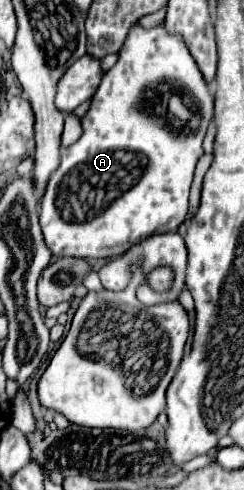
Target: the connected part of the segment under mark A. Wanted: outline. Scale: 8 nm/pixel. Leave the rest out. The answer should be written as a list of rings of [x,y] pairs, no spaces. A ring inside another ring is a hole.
[[[133,23],[129,35],[119,51],[115,67],[111,67],[91,101],[89,111],[81,119],[83,135],[77,143],[69,145],[61,153],[59,169],[47,181],[45,195],[41,199],[41,229],[47,241],[47,247],[55,257],[81,257],[81,259],[111,259],[123,255],[133,243],[149,235],[177,231],[187,217],[189,187],[197,161],[203,155],[203,139],[209,123],[213,121],[213,93],[209,91],[203,73],[195,65],[183,37],[167,33],[165,23],[145,29],[139,23]],[[169,83],[170,93],[181,91],[183,96],[193,97],[195,113],[201,117],[200,126],[190,132],[176,132],[169,129],[171,122],[166,116],[152,115],[146,108],[146,91],[154,90],[158,95],[159,85]]]

